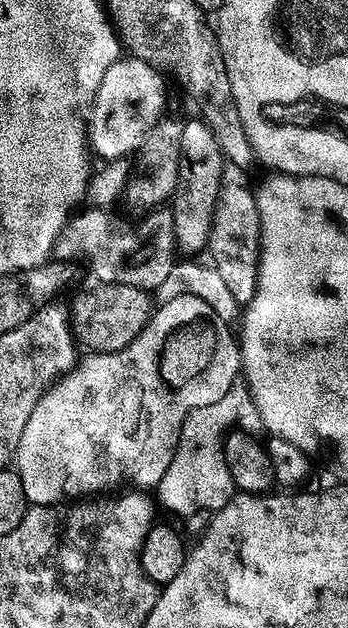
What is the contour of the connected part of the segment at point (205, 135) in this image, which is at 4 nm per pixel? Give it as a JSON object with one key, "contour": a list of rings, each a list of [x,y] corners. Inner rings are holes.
{"contour":[[[200,117],[182,121],[181,163],[179,164],[179,185],[171,199],[173,227],[177,250],[185,256],[195,256],[199,250],[204,251],[212,230],[213,216],[217,209],[217,200],[226,181],[227,163],[215,140],[215,132]]]}

